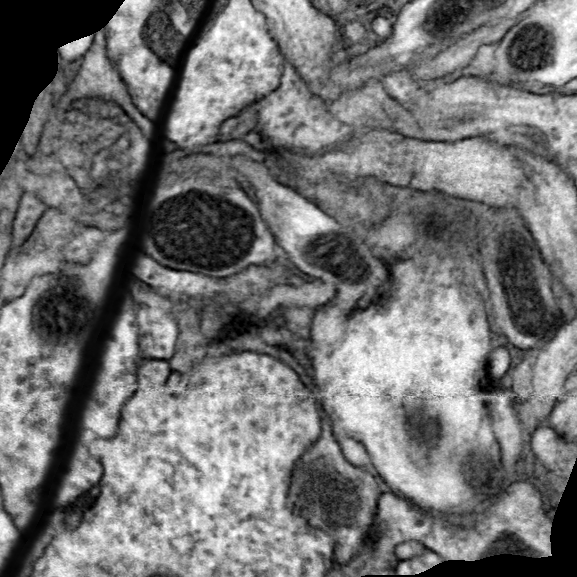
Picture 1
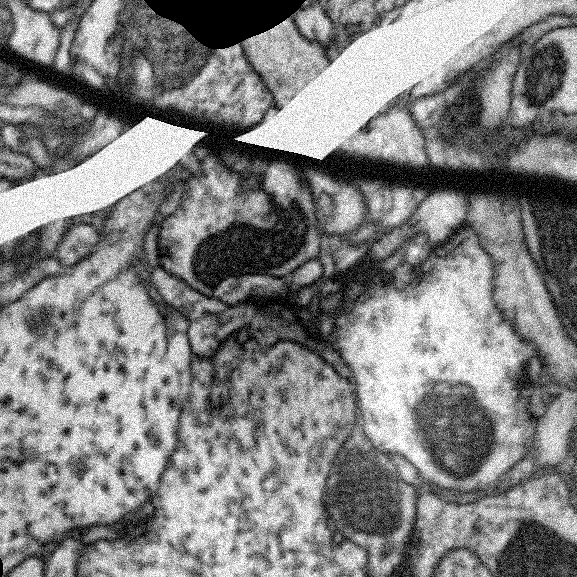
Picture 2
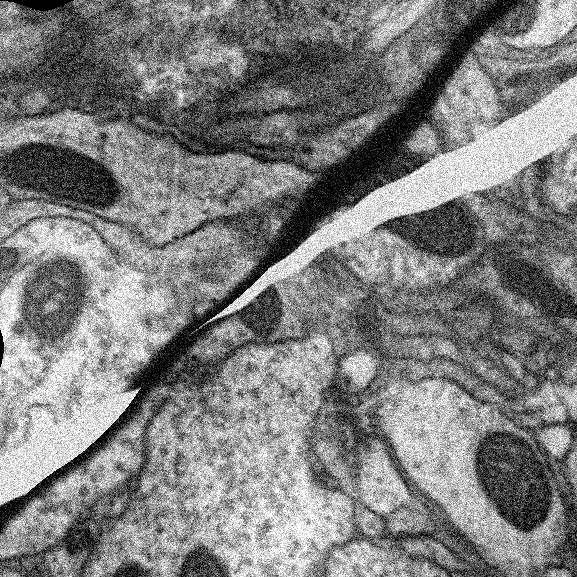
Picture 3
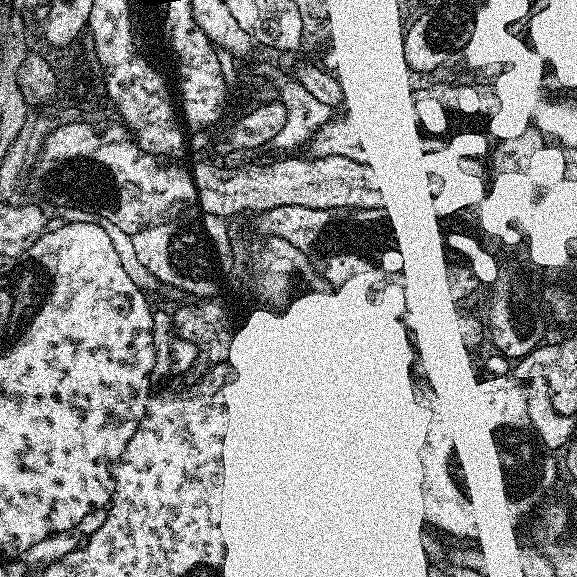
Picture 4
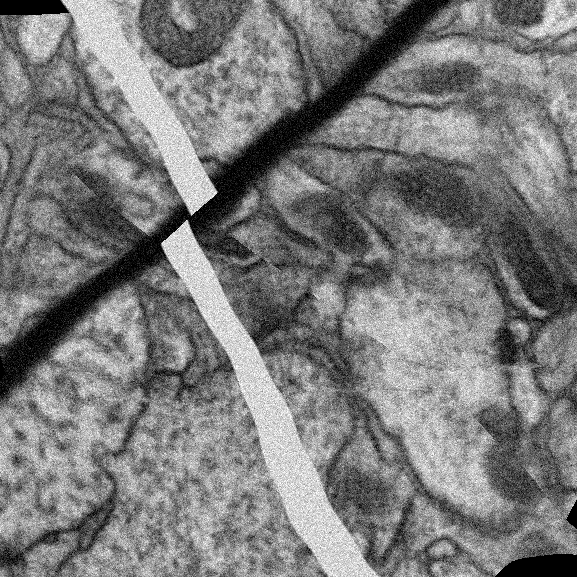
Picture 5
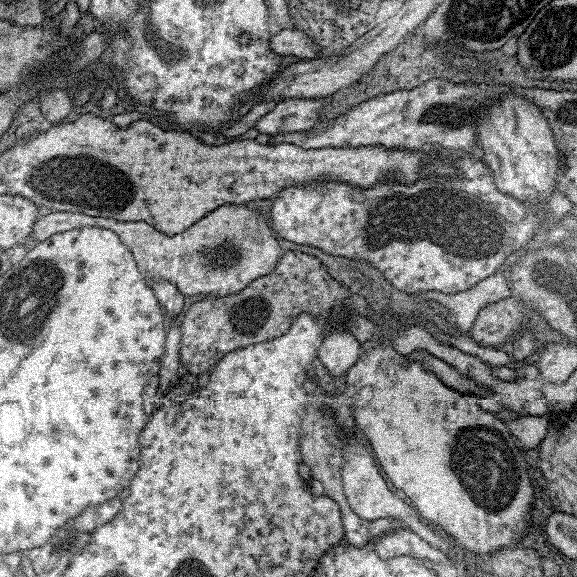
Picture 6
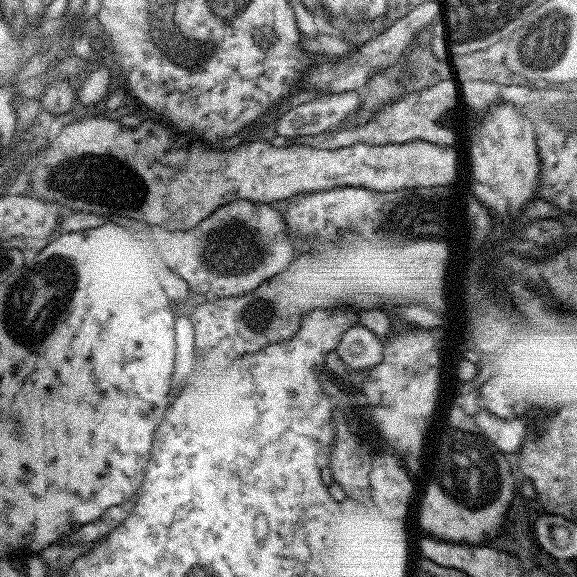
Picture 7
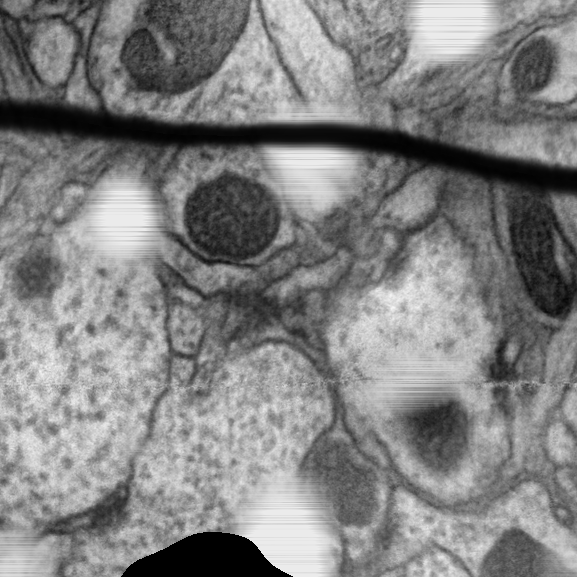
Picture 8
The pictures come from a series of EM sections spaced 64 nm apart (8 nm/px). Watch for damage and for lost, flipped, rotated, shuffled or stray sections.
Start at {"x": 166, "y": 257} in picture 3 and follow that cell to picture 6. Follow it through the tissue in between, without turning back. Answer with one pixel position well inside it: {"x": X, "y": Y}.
{"x": 228, "y": 249}

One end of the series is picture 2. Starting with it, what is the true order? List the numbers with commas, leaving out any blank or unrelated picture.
2, 8, 1, 5, 4, 7, 6, 3

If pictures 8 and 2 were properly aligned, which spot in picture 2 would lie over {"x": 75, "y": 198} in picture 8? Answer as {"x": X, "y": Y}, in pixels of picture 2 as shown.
{"x": 78, "y": 239}

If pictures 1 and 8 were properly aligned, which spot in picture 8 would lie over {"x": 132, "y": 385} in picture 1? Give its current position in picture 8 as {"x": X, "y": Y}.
{"x": 163, "y": 384}

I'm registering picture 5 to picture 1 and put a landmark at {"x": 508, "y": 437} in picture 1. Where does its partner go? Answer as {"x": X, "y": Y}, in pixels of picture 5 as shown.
{"x": 527, "y": 408}

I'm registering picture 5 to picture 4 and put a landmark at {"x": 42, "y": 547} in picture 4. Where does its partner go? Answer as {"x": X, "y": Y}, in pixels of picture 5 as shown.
{"x": 43, "y": 547}

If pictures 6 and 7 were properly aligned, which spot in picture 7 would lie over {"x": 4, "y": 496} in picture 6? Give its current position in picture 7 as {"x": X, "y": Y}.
{"x": 11, "y": 496}

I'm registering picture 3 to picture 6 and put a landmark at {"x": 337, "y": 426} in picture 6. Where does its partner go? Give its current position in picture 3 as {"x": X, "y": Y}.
{"x": 357, "y": 432}

